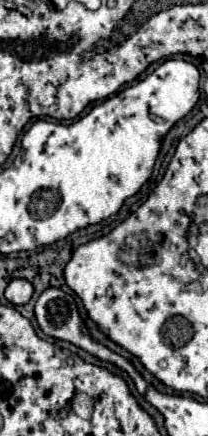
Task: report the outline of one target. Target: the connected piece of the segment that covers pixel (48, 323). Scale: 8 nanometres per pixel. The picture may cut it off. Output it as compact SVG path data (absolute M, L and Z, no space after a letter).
M55 287L45 289L45 291L39 295L37 303L35 303L35 319L37 319L37 323L39 323L39 327L41 327L41 331L43 331L45 335L55 337L55 339L61 339L61 341L69 341L69 343L73 343L75 347L79 347L79 349L91 353L93 357L97 357L97 359L101 359L101 361L109 361L109 363L113 363L115 367L119 367L121 371L125 371L125 373L133 379L133 383L135 383L135 379L141 379L141 375L135 371L135 367L133 367L127 359L119 357L117 353L113 353L111 349L103 347L103 345L95 343L95 341L89 337L87 329L85 329L85 333L83 333L83 321L79 319L77 303L75 303L75 299L73 299L71 295L67 295L65 291L55 289Z

